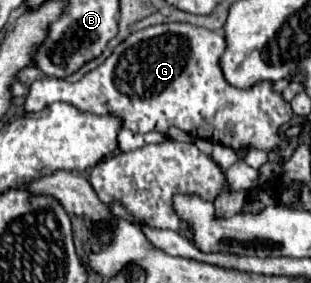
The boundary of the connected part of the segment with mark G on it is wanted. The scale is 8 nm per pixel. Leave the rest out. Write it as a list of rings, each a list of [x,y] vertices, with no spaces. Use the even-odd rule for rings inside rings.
[[[158,24],[144,28],[140,32],[130,34],[112,56],[96,70],[86,74],[80,82],[66,80],[50,80],[42,78],[32,82],[28,96],[24,98],[24,112],[40,112],[42,108],[54,102],[68,102],[80,110],[94,114],[116,114],[124,128],[146,134],[146,132],[162,132],[166,134],[170,128],[180,128],[188,132],[192,138],[206,138],[210,142],[220,142],[232,148],[240,158],[246,158],[250,150],[264,152],[280,152],[282,136],[280,128],[292,118],[292,108],[282,100],[280,94],[272,92],[272,84],[258,84],[250,90],[240,90],[226,80],[222,80],[222,70],[218,68],[218,60],[224,52],[226,44],[220,34],[210,32],[206,28],[198,28],[192,24]]]

